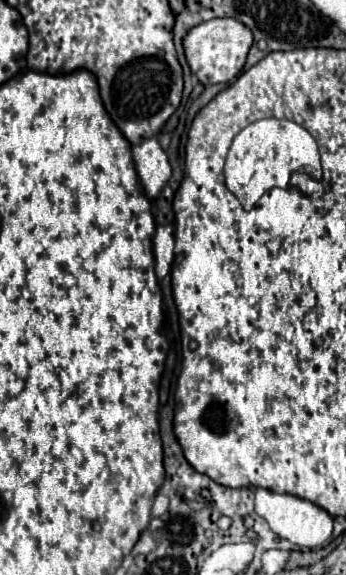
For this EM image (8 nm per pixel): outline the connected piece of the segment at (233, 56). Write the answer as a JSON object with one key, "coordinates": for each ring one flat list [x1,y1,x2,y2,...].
{"coordinates":[[214,18,208,22,200,22,184,36,184,56,190,72,202,84,218,84,234,80,246,62,246,54,252,46,252,32,234,18]]}

